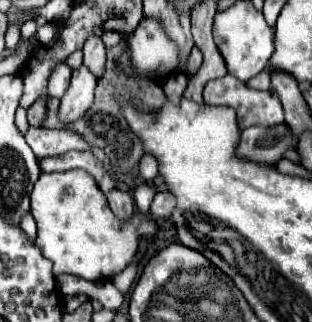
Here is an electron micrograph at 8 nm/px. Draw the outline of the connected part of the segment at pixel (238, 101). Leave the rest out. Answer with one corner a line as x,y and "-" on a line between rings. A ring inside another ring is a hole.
232,75
210,81
204,87
204,103
208,105
228,105
236,109
240,129
250,125
278,125
284,121
284,109
274,89
256,91
246,87

